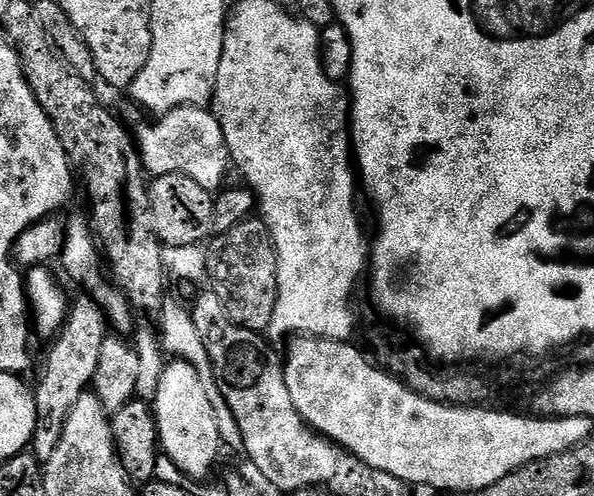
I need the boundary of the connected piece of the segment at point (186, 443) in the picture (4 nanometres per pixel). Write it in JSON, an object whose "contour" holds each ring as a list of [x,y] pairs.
{"contour":[[[177,358],[171,362],[161,378],[155,401],[161,448],[182,472],[205,480],[223,450],[221,431],[229,404],[212,373],[209,375],[202,367],[186,360]]]}

